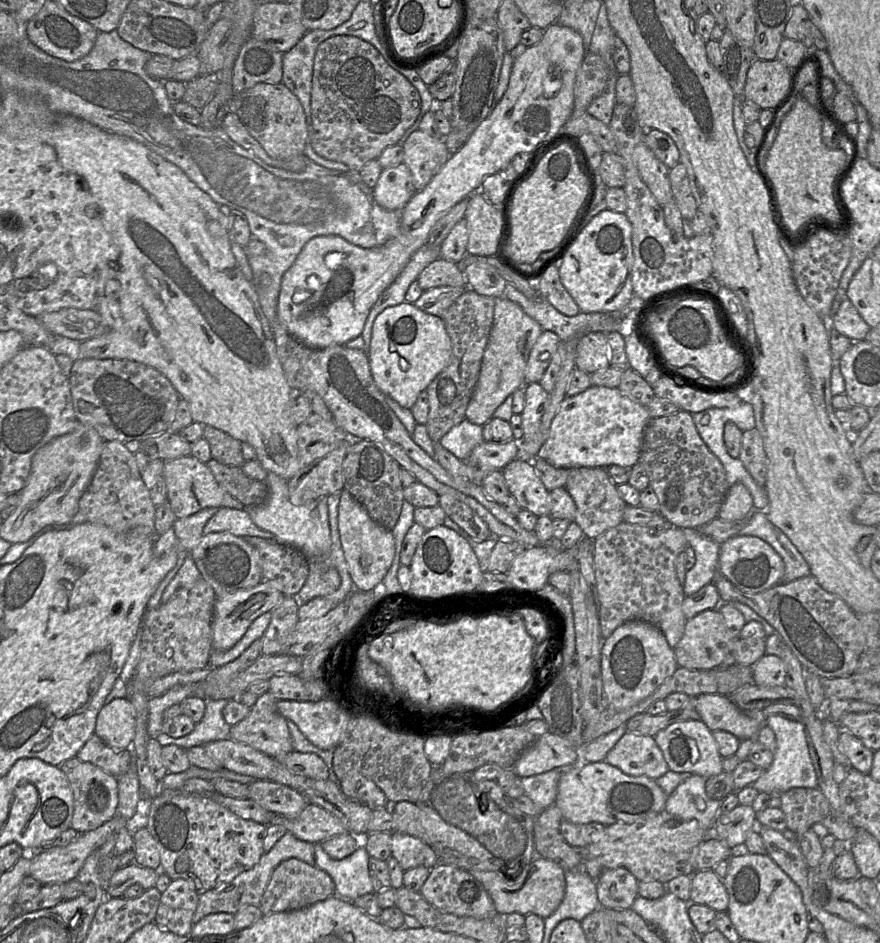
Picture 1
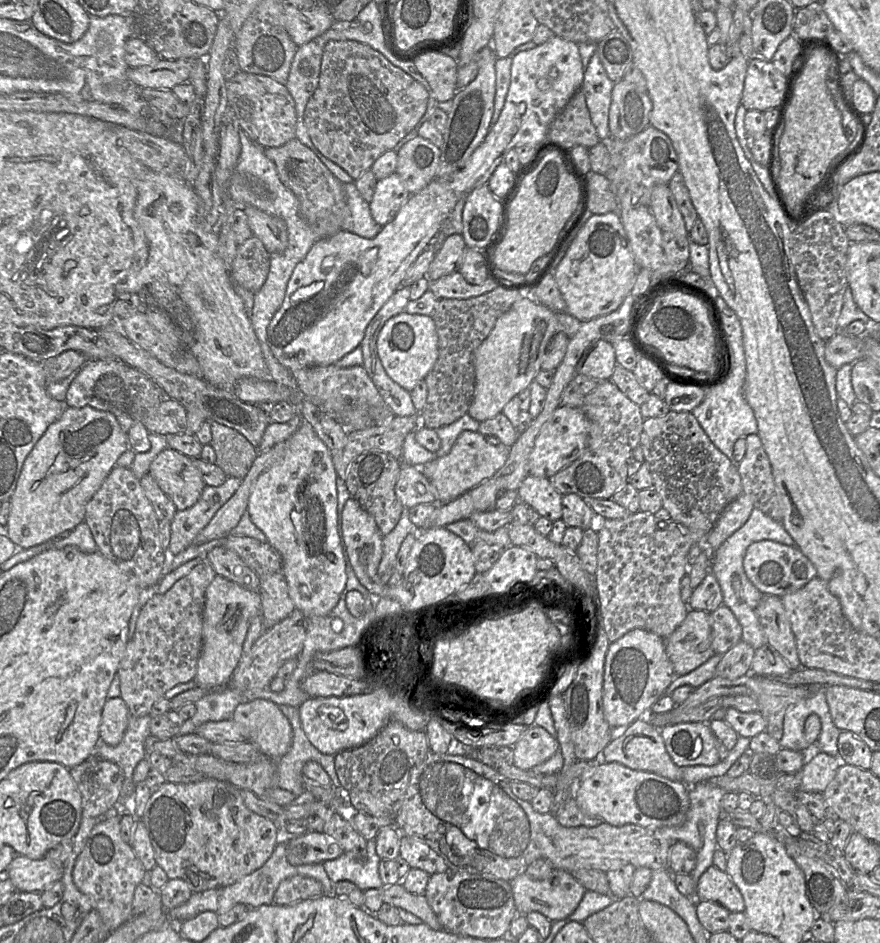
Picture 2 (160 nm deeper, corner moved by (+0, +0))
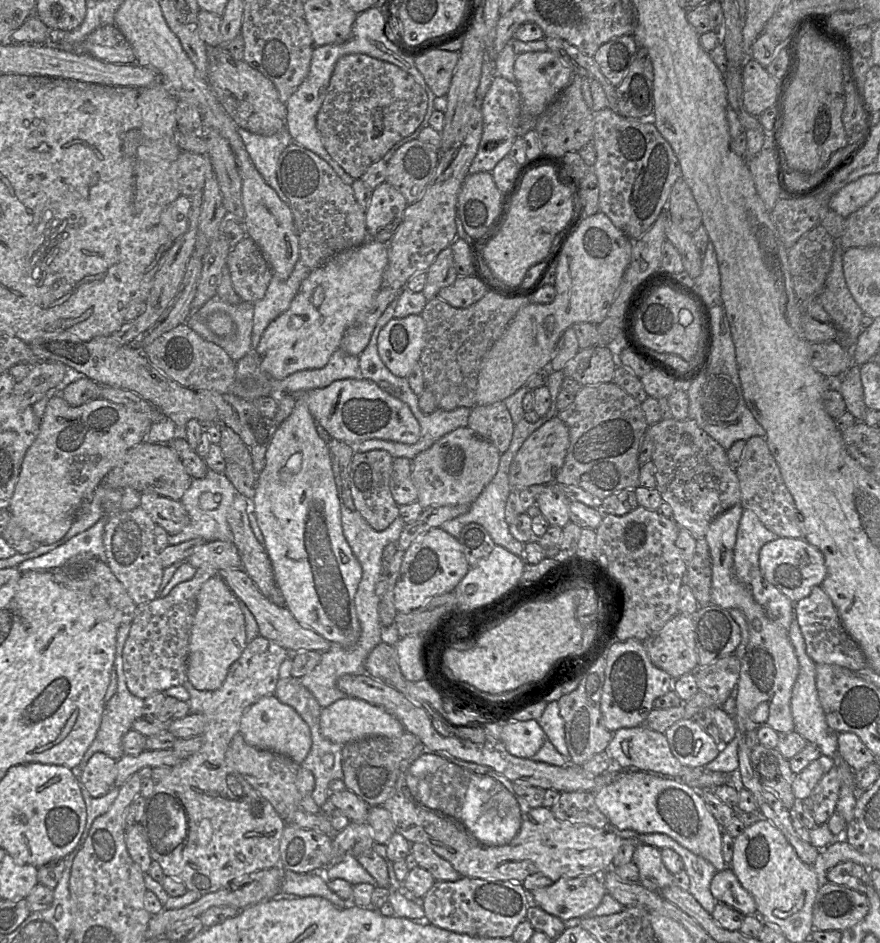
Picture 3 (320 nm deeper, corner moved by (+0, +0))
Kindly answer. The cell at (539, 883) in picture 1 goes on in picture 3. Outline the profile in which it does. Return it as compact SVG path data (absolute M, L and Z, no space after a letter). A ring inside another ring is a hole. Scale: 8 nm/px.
M599 875L560 878L550 886L530 891L530 905L536 905L565 922L573 918L584 918L600 904L606 893L602 878Z

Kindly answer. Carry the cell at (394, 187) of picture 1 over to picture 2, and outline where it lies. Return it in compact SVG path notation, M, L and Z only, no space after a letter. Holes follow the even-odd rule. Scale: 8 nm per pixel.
M395 172L378 180L370 209L374 220L381 226L390 223L411 194Z

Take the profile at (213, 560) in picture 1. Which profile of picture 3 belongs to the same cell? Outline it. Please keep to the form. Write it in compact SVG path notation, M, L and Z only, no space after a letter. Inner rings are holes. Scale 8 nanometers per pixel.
M243 568L219 570L218 576L226 582L238 600L242 600L251 611L258 624L260 636L275 642L290 653L303 650L325 652L331 647L332 643L329 640L300 624L285 605L277 605L265 597Z

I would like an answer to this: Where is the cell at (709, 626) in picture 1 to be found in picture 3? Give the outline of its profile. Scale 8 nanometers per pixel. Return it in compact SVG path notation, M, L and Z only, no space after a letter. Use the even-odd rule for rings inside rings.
M678 613L643 645L652 664L673 679L694 673L699 666L694 615Z

